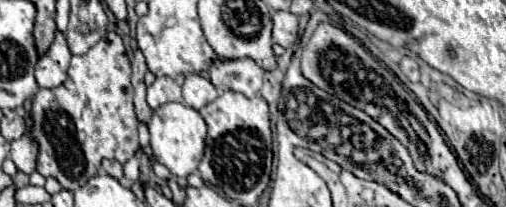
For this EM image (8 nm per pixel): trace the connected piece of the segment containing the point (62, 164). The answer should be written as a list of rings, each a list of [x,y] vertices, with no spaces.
[[[107,32],[87,54],[73,56],[71,66],[67,72],[67,80],[57,88],[41,88],[31,98],[31,120],[33,126],[29,130],[29,136],[39,146],[37,154],[37,172],[47,176],[53,176],[65,190],[79,190],[93,178],[99,168],[101,160],[119,160],[125,164],[139,148],[137,140],[137,114],[133,108],[135,90],[131,86],[131,62],[125,54],[123,40],[117,32]]]

